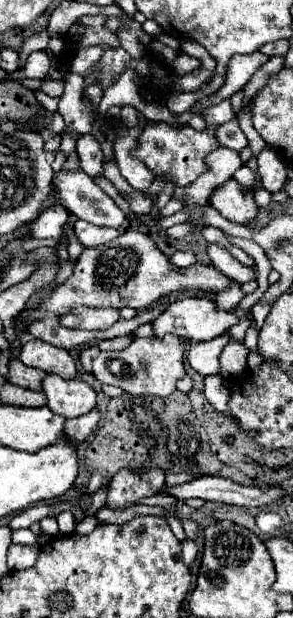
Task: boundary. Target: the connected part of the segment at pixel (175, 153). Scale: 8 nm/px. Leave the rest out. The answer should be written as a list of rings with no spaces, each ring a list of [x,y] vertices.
[[[222,99],[216,105],[208,105],[208,107],[200,109],[198,113],[206,121],[204,131],[194,131],[190,125],[172,127],[170,123],[164,123],[164,121],[148,121],[148,125],[140,131],[138,145],[132,153],[132,157],[140,159],[154,177],[168,177],[178,187],[188,187],[192,181],[196,181],[208,169],[208,165],[204,163],[204,157],[220,147],[216,129],[236,117],[230,99]]]

